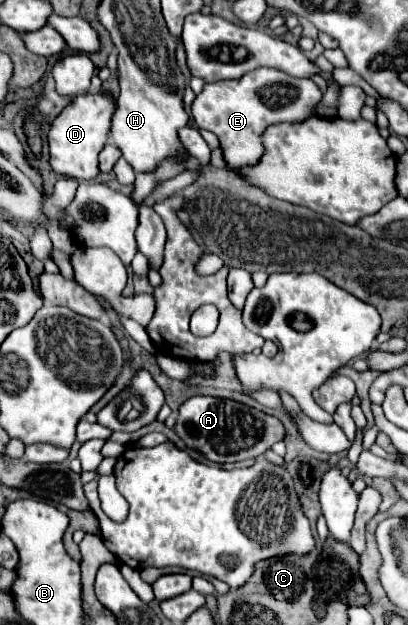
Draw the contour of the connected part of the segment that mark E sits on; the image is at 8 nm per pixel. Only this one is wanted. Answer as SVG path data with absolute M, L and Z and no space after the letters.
M263 67L243 75L237 81L217 81L207 83L205 89L195 97L191 113L199 129L213 131L223 147L225 161L231 167L251 165L261 153L261 133L271 123L283 121L303 121L309 119L309 111L315 103L321 101L321 89L311 79L297 79L283 75L281 71Z

